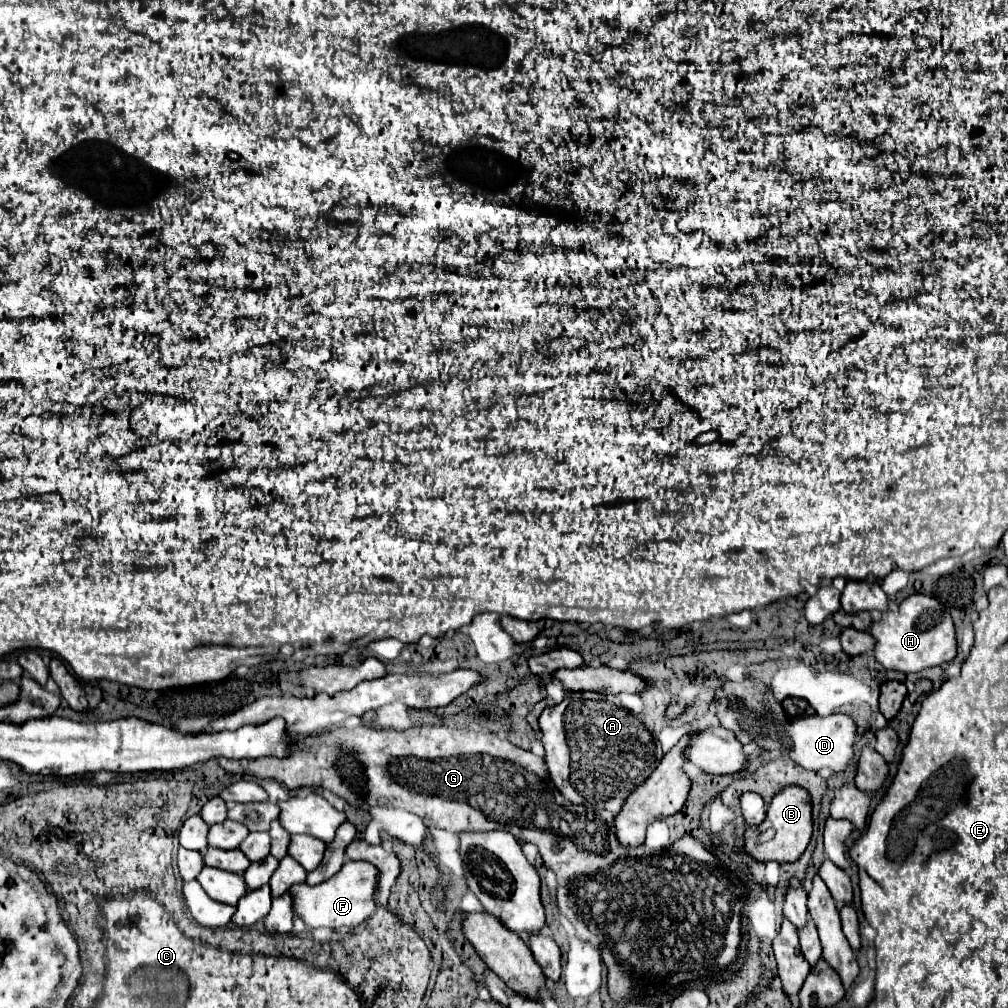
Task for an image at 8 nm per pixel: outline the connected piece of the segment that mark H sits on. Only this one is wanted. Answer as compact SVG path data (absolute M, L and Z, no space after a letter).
M910 594L900 603L898 612L884 612L878 622L872 622L868 632L876 640L876 660L888 670L898 670L904 674L920 672L924 668L946 664L956 656L952 616L936 598L926 594Z

